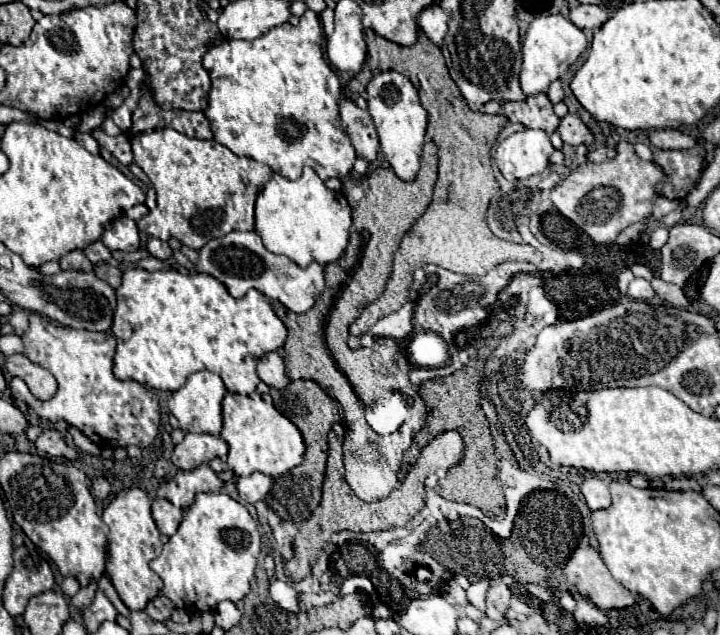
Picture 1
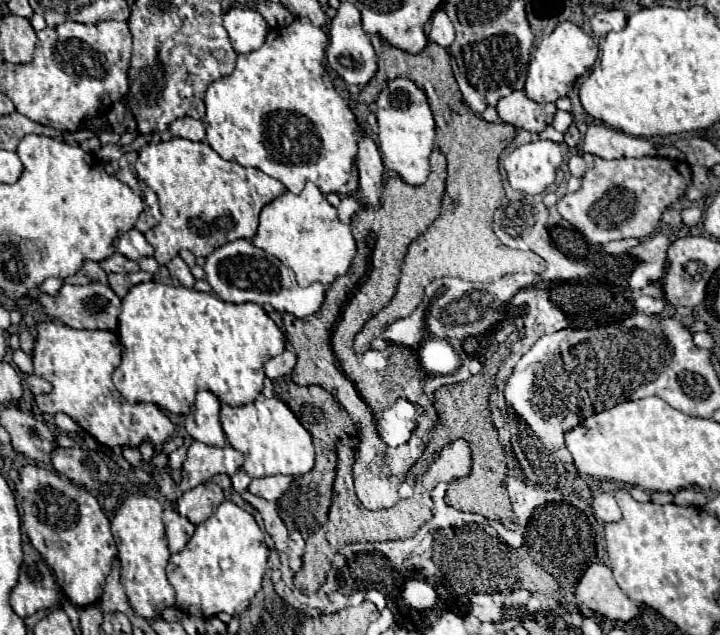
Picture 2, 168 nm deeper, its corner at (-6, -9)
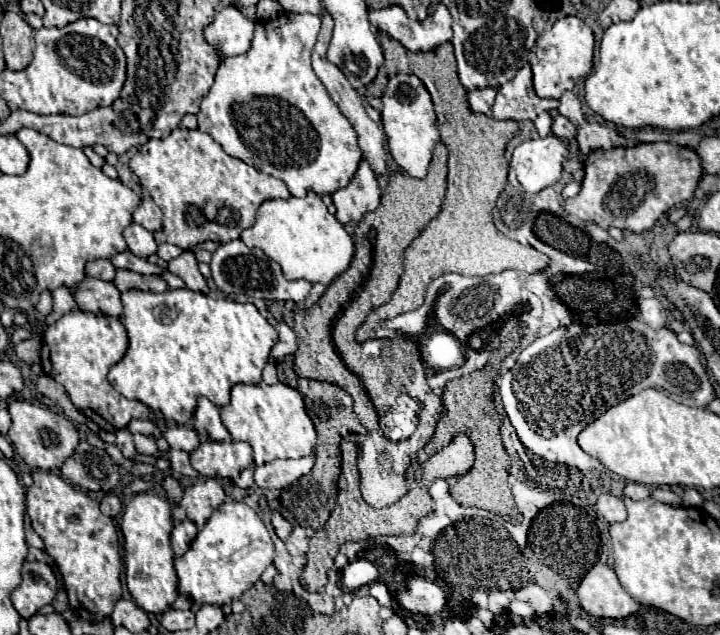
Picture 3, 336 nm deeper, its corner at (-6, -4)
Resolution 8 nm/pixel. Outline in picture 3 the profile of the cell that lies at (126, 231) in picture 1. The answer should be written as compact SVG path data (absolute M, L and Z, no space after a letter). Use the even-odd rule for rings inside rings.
M131 222L131 224L123 230L123 236L125 236L125 240L127 240L129 250L131 250L135 256L147 258L147 256L151 256L151 254L157 252L157 242L155 242L155 238L153 238L153 232L145 230L141 224Z

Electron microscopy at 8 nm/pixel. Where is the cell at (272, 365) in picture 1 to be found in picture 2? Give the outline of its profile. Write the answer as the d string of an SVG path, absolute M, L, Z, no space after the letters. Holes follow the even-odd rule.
M283 351L281 355L277 355L265 363L265 375L271 381L277 381L281 377L291 375L293 367L295 367L295 355L291 351Z

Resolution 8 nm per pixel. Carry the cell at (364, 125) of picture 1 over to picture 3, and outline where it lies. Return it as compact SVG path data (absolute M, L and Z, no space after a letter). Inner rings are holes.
M361 160L353 180L343 190L331 194L337 208L335 218L339 224L359 224L365 212L371 212L379 206L379 194L379 182L371 166Z

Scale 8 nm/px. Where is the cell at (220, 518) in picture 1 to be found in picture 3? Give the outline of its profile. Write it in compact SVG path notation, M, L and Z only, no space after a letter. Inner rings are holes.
M243 502L221 504L207 524L199 530L185 556L175 558L175 570L179 576L179 592L195 604L231 604L247 588L251 588L273 564L275 546L259 518L259 514Z

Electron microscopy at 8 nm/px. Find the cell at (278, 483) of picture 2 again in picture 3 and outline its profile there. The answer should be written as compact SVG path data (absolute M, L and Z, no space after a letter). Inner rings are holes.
M313 454L297 458L297 460L273 460L271 464L263 464L255 468L255 484L267 490L287 488L291 482L311 472L313 464L315 464Z

